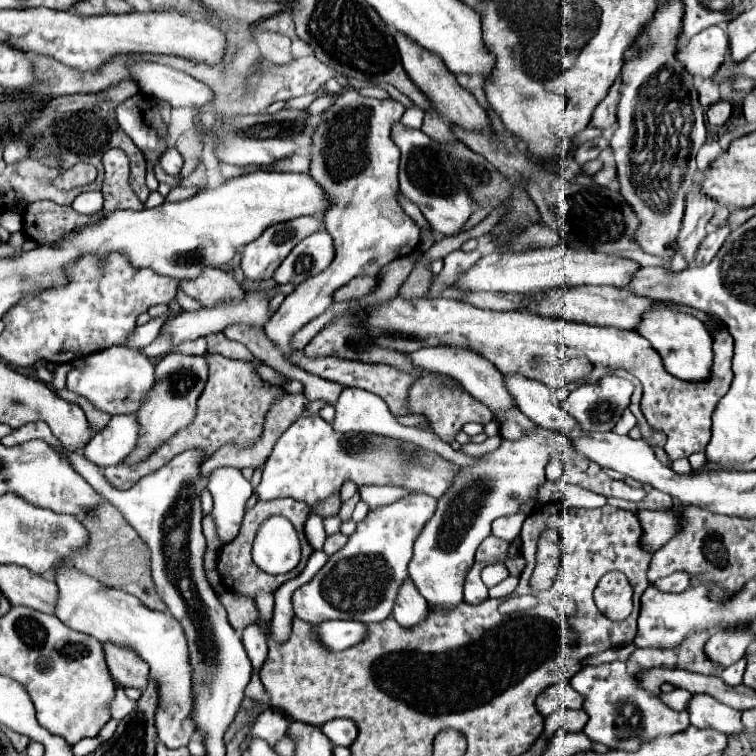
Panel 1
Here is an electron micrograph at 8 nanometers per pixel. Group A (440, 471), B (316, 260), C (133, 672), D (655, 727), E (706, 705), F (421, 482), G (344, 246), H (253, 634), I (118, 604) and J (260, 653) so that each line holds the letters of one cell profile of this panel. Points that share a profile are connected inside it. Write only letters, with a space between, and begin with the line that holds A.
A F
B
C
D
E
G
H J
I

